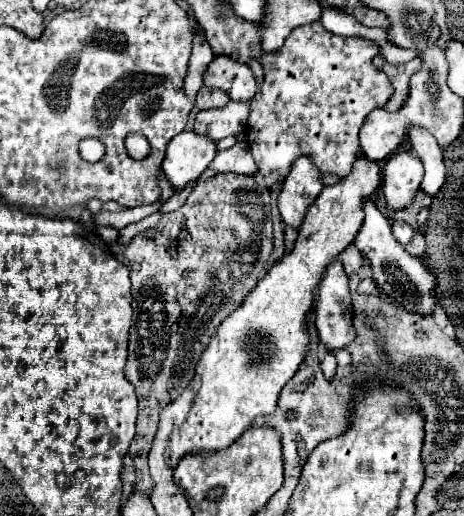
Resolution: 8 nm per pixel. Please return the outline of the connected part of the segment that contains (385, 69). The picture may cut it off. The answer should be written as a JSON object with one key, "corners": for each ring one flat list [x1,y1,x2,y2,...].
{"corners":[[377,56,377,58,373,60,373,64,375,64,377,70,381,70,381,72,389,78,389,82,391,82,391,86,393,86,393,90,395,90,393,96,389,98,389,102,385,104,385,110,387,110,387,112,397,112,397,110,403,106,403,102,407,100,409,80,411,80,411,76,421,68,423,60,414,58,411,62,393,66,393,64,385,62,381,56]]}

